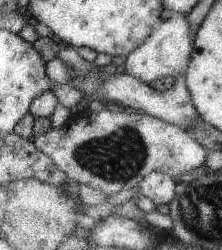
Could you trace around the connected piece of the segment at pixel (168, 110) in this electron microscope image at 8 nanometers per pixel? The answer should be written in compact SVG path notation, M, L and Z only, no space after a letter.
M94 69L87 75L72 74L69 81L72 88L78 89L87 98L99 98L103 102L107 100L116 101L118 104L131 110L137 110L141 113L150 115L151 117L160 119L161 121L179 126L183 129L187 128L192 122L197 122L199 117L191 103L186 83L185 72L178 75L168 90L157 91L150 88L148 83L142 82L137 78L131 77L125 73L115 75L113 71Z

